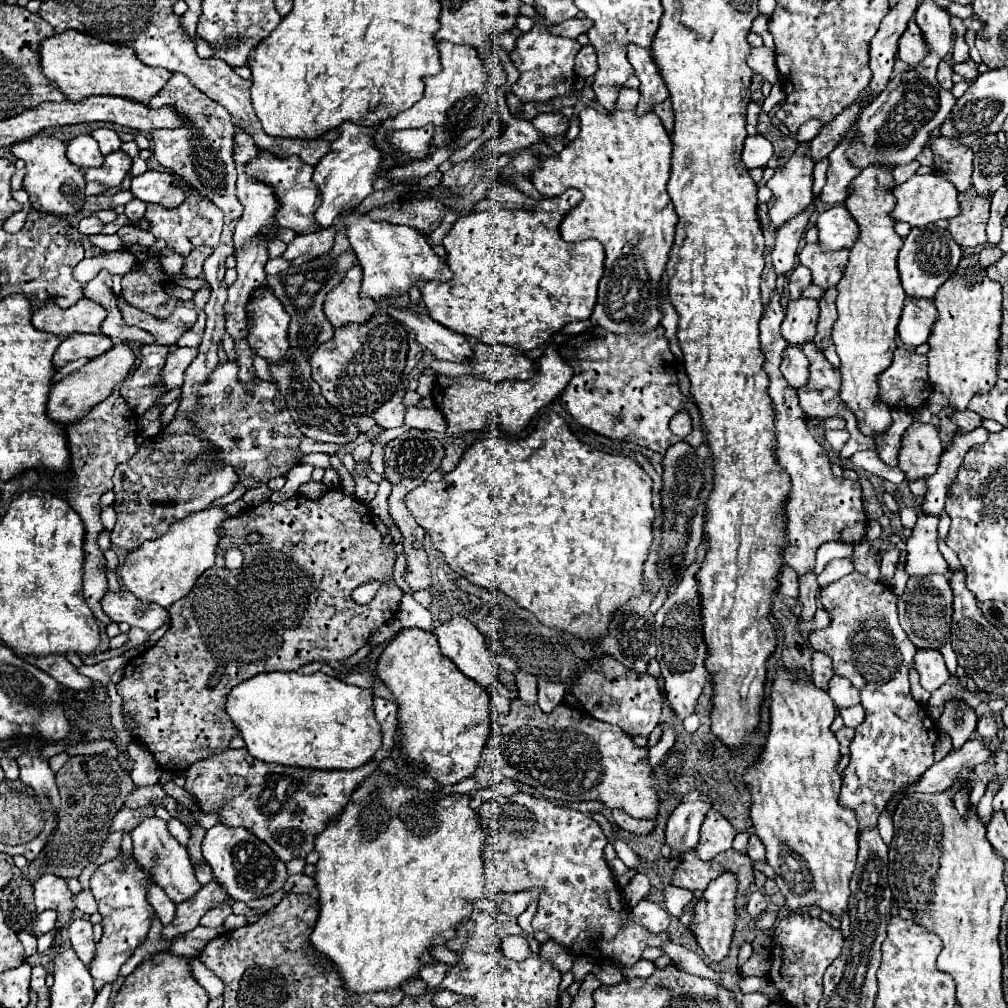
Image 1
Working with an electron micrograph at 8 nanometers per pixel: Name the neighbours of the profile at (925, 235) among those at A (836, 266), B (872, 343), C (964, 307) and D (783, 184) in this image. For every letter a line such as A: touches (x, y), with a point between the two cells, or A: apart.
A: apart
B: touches (898, 271)
C: touches (949, 278)
D: apart

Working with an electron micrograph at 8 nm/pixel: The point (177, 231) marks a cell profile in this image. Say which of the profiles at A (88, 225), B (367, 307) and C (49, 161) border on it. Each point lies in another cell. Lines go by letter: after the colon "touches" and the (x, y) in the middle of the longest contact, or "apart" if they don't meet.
A: apart
B: apart
C: apart

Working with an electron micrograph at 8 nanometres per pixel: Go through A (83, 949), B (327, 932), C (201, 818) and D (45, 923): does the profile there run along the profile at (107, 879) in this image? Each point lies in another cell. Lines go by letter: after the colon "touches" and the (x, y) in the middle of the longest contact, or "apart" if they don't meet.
A: touches (94, 955)
B: apart
C: apart
D: apart

